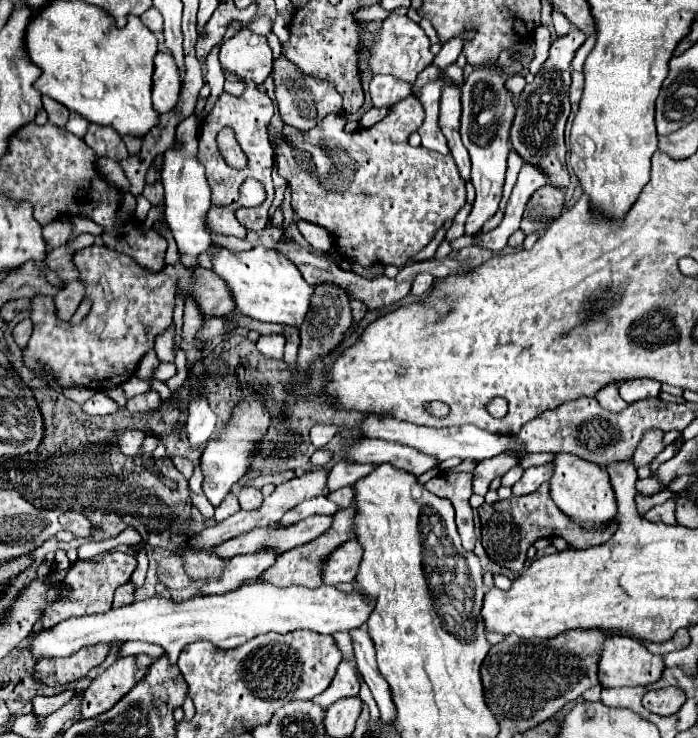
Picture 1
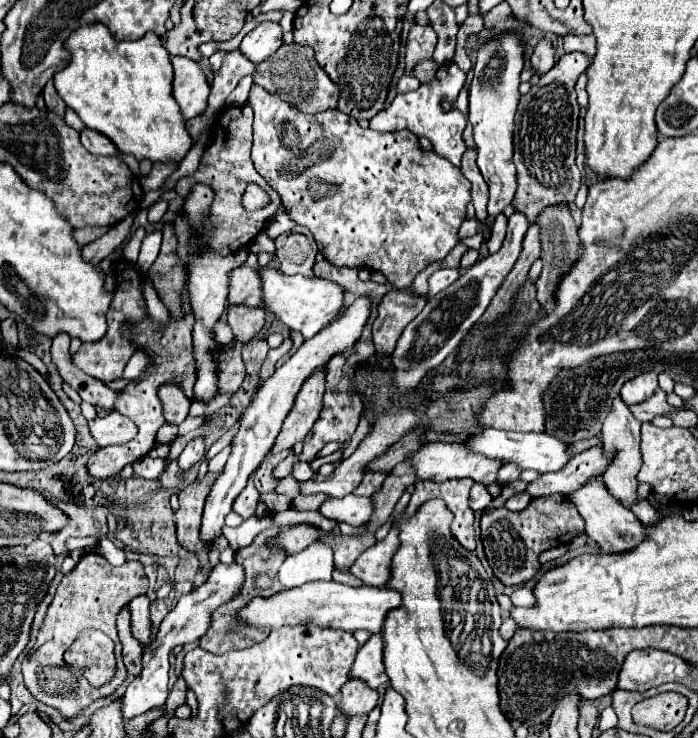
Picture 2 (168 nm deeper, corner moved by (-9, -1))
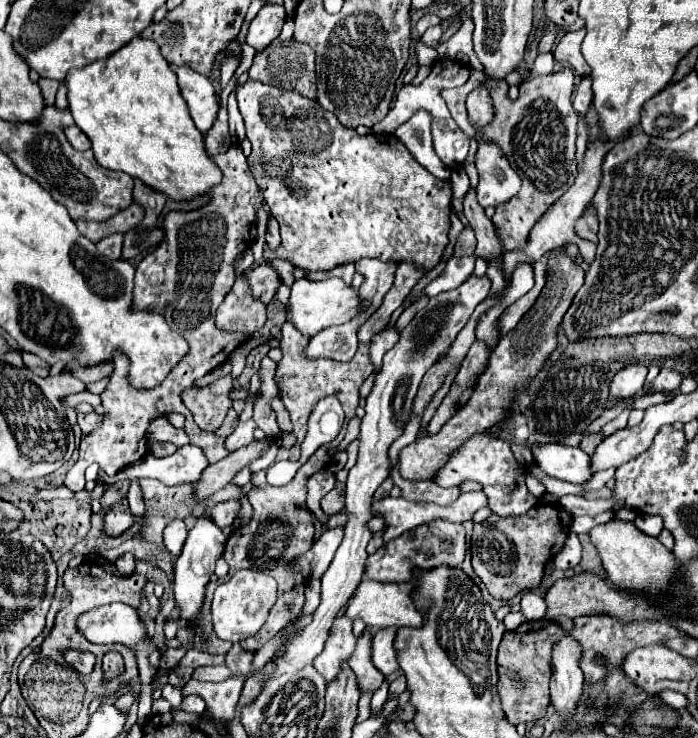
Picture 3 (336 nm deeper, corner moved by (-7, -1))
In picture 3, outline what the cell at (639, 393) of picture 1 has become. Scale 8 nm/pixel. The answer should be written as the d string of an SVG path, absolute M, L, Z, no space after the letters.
M629 365L627 369L619 371L613 381L611 381L611 397L613 399L625 399L625 397L633 397L637 393L643 391L645 387L645 377L647 377L647 367L639 367L639 365Z

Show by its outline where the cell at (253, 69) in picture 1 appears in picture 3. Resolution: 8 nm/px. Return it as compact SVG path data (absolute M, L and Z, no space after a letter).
M265 3L257 17L251 21L245 43L251 45L255 51L265 49L273 39L279 37L281 27L285 23L285 9L281 5Z

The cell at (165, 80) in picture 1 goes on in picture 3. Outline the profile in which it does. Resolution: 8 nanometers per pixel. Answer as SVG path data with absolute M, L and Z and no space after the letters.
M187 65L177 67L175 73L179 77L181 95L189 107L189 113L191 113L197 129L207 133L211 129L211 125L217 117L217 109L219 109L211 81L207 77L203 77L201 73L195 73Z

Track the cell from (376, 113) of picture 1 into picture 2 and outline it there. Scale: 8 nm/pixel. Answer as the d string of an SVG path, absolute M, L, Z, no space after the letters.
M445 63L437 69L437 75L433 81L423 83L417 91L407 91L407 93L399 93L393 103L389 107L385 107L381 113L377 113L371 121L369 127L381 133L387 131L401 131L407 129L411 133L415 133L417 137L427 137L433 143L433 151L445 159L449 159L455 167L461 167L461 157L467 151L465 143L463 143L463 129L467 119L463 119L463 115L455 109L455 99L459 95L459 91L463 89L467 73L461 71L455 63Z

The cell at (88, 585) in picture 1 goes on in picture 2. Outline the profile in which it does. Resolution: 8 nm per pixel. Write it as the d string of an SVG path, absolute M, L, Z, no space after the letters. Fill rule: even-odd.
M85 553L81 557L81 561L77 563L77 567L63 575L55 599L47 611L45 623L37 635L35 647L33 651L23 659L23 671L25 671L25 687L29 689L29 693L57 709L61 713L63 719L73 719L75 715L79 715L83 709L87 709L93 701L97 701L99 697L107 697L113 695L117 691L117 687L125 681L127 677L127 669L123 665L121 659L121 643L117 637L117 627L115 627L115 619L117 613L129 605L129 601L133 601L135 597L147 593L147 575L145 569L139 561L127 561L121 567L113 567L109 565L109 561L99 555L99 553ZM81 629L101 629L105 635L109 635L115 643L115 657L117 657L117 675L115 679L101 687L101 689L93 689L81 671L75 671L73 667L69 667L63 661L63 653L67 651L67 647L75 641L75 637L79 635ZM61 669L61 673L65 675L49 675L51 671Z

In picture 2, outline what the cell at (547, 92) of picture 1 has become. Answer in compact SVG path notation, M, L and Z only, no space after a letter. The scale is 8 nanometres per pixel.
M567 53L519 99L513 129L513 163L517 167L519 189L511 205L517 213L523 213L529 223L535 223L539 213L549 205L571 205L579 191L581 173L575 165L579 105L575 81L587 67L589 59L583 53Z

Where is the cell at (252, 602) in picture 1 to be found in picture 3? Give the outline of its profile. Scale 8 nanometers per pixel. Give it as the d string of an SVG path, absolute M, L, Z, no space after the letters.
M363 579L361 585L357 587L357 591L353 593L353 597L349 599L349 603L345 607L345 615L351 621L361 619L367 627L371 625L373 631L387 629L387 627L401 627L401 625L419 627L423 621L423 615L415 609L415 605L411 601L411 591L413 591L411 583L379 583L379 581Z

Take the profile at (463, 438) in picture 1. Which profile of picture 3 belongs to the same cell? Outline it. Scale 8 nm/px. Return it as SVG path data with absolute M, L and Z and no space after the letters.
M561 443L531 445L535 463L551 477L569 483L585 483L591 477L589 455L579 447L569 447Z

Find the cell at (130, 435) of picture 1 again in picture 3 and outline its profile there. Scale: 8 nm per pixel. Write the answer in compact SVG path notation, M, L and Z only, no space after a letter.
M93 411L93 413L87 413L87 415L79 413L79 417L77 417L77 423L79 423L79 427L81 427L83 435L91 433L91 429L95 429L95 427L99 425L99 421L103 421L103 417L101 417L101 415L97 415L95 411Z

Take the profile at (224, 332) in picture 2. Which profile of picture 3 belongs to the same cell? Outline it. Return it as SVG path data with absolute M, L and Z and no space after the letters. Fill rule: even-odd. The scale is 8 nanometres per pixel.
M233 143L225 153L213 155L211 161L223 171L223 181L207 193L209 203L205 203L203 207L193 211L171 211L165 215L163 241L151 255L147 255L137 265L131 305L133 311L153 311L163 315L167 325L189 343L189 353L187 357L183 357L183 361L179 361L179 365L175 365L175 369L171 369L163 385L157 385L155 389L131 389L131 381L127 381L127 357L123 357L123 353L115 353L115 369L111 381L101 393L105 421L99 429L83 437L79 447L79 459L65 477L65 487L73 491L83 491L85 469L91 463L99 463L103 473L113 477L127 465L133 465L135 461L143 459L147 445L147 429L151 421L171 411L185 415L185 431L191 443L203 449L209 463L215 463L229 453L225 451L223 441L227 433L235 429L231 423L237 417L236 411L233 408L228 411L223 424L215 433L203 433L203 429L195 425L193 413L183 405L181 393L185 389L195 387L197 379L205 377L215 367L225 363L229 355L249 339L249 335L245 333L231 335L227 331L221 331L215 325L215 311L235 283L235 271L231 267L233 259L251 247L251 225L255 223L257 211L263 205L263 195L257 189L257 183L253 181L253 175L247 167L247 157L243 155L243 149L239 145ZM151 265L163 267L163 281L157 283L145 277L145 271Z

